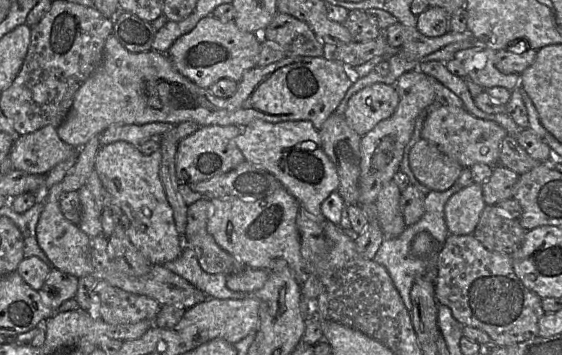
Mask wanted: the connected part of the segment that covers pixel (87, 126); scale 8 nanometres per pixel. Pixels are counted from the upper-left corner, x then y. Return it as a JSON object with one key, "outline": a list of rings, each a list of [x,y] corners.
{"outline":[[[111,34],[106,39],[101,63],[76,92],[72,107],[57,128],[57,132],[65,143],[82,148],[93,136],[101,134],[112,124],[168,122],[176,125],[185,121],[194,121],[200,126],[245,127],[257,119],[273,123],[309,120],[317,130],[320,130],[325,120],[335,112],[354,81],[355,77],[348,67],[332,58],[285,57],[275,63],[247,70],[238,82],[236,93],[229,98],[220,98],[183,76],[166,53],[152,49],[138,53],[130,52],[122,46],[114,34]]]}

